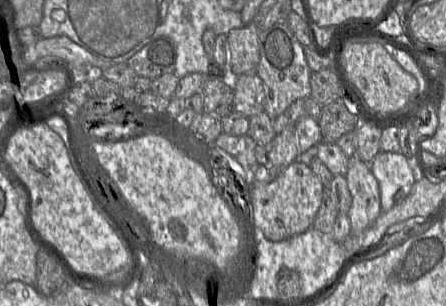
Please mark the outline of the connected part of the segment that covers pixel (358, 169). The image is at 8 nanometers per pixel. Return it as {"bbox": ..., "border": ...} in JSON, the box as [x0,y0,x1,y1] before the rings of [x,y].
{"bbox":[345,155,381,234],"border":[[[355,155],[349,157],[345,178],[351,194],[351,207],[347,213],[351,233],[360,234],[381,214],[379,185],[369,163]]]}

